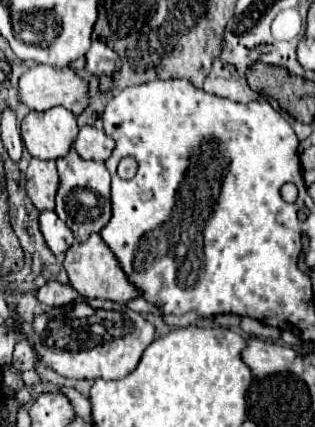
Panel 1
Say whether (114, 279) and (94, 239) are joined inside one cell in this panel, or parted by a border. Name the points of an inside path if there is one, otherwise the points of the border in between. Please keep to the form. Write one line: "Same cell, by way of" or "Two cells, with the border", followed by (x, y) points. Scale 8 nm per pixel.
Same cell, by way of (104, 276)

